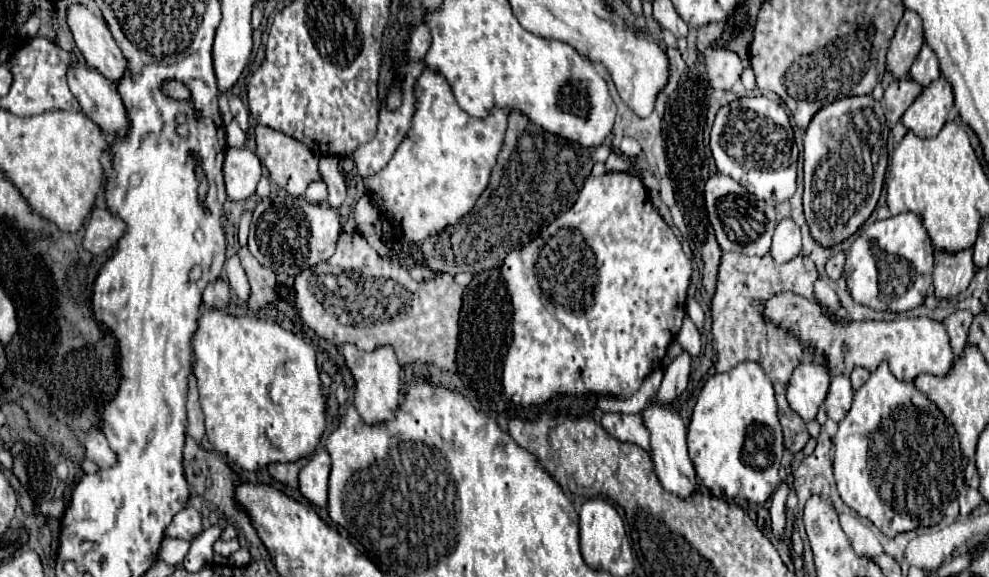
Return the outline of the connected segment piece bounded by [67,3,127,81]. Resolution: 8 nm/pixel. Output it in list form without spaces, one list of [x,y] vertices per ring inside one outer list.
[[[73,3],[67,7],[67,25],[73,33],[77,49],[83,53],[89,67],[97,69],[109,81],[123,77],[127,63],[125,57],[109,33],[107,25],[99,21],[89,7]]]

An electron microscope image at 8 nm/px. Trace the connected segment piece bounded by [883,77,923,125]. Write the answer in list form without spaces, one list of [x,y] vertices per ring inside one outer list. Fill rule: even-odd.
[[[909,77],[903,79],[895,79],[883,95],[883,105],[885,105],[885,117],[891,125],[895,125],[903,113],[907,111],[907,107],[915,101],[915,97],[921,93],[921,85],[915,83]]]

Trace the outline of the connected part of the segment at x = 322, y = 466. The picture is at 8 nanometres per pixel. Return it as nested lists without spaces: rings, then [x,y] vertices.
[[[317,447],[309,463],[299,473],[299,491],[317,507],[327,507],[331,459],[325,447]]]

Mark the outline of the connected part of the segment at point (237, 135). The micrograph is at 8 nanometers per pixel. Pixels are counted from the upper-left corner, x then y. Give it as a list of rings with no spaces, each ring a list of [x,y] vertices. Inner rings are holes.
[[[231,121],[227,125],[227,145],[235,147],[235,149],[245,147],[245,133],[239,129],[239,125],[235,121]]]

